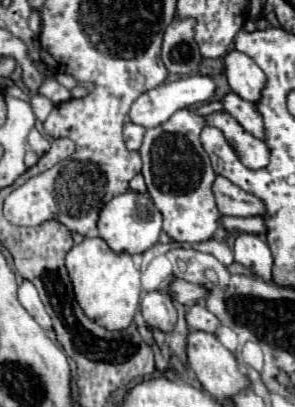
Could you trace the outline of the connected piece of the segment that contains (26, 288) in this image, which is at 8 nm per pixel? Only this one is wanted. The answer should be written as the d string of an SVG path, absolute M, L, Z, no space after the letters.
M24 280L24 282L20 284L20 288L18 288L18 300L20 300L20 304L26 308L26 312L28 312L44 330L52 328L52 320L50 320L48 312L44 310L44 304L40 302L38 290L34 288L32 282Z

